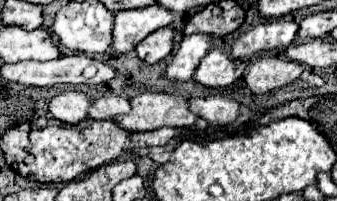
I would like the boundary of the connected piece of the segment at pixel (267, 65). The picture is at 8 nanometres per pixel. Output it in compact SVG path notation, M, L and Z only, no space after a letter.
M258 58L246 76L246 84L254 94L266 94L294 82L302 74L302 66L282 58Z

